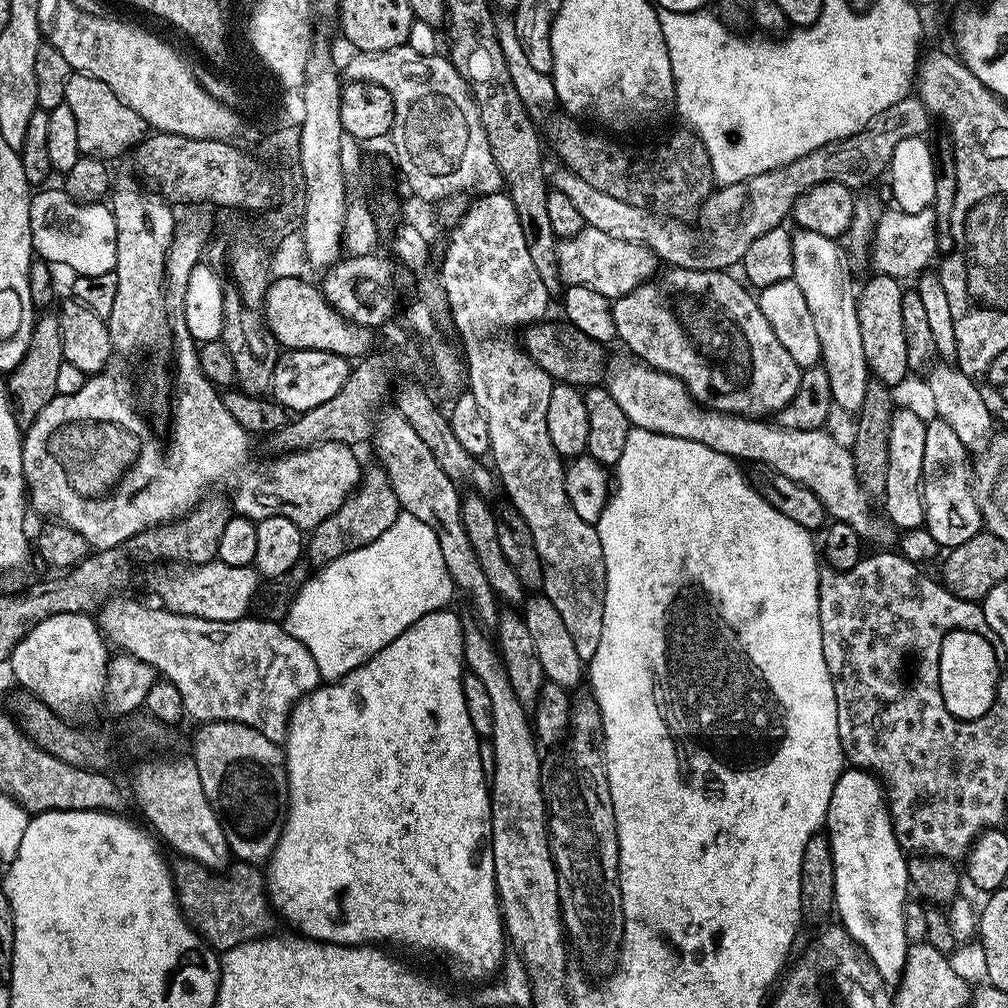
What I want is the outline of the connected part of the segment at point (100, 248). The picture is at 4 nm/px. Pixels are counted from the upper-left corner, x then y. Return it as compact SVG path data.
M59 187L47 188L40 190L45 192L37 191L30 202L30 230L35 255L52 266L61 264L62 267L69 268L76 276L113 271L116 267L116 223L111 207L104 202L78 204Z

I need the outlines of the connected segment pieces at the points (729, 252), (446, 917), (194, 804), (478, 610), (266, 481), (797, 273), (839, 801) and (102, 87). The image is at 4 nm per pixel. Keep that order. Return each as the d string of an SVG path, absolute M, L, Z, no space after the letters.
M907 96L884 110L882 114L875 117L867 128L848 136L844 140L835 140L826 146L819 147L818 150L811 151L810 154L803 155L802 158L795 159L794 162L787 163L786 166L775 168L766 174L755 175L754 178L744 179L740 183L723 185L714 190L711 195L701 204L700 212L706 215L706 226L704 232L700 228L688 229L688 222L681 217L662 215L647 207L636 207L621 199L613 198L610 194L605 194L602 190L597 190L594 186L582 179L576 172L567 168L560 168L556 174L555 189L566 194L574 207L577 208L589 228L600 230L610 238L621 239L622 241L632 241L635 244L645 245L651 252L655 253L657 259L667 267L690 269L690 270L714 270L715 272L729 271L743 261L750 244L755 238L760 238L766 234L767 230L781 227L791 213L793 203L802 193L806 193L815 185L824 184L827 181L836 181L839 184L853 190L868 185L874 181L883 171L884 173L891 167L894 149L898 143L905 141L908 137L924 136L932 123L932 115L925 108L917 96Z
M452 610L426 614L422 618L418 618L418 622L411 624L405 632L398 634L398 638L394 638L394 642L390 642L382 650L378 650L378 654L371 656L365 664L350 670L350 674L346 674L340 680L321 683L320 687L315 688L313 692L306 693L297 704L292 705L292 710L288 713L288 735L282 741L284 765L288 768L288 811L284 817L284 829L274 846L272 857L266 861L266 887L268 899L272 901L273 909L278 913L279 919L283 923L285 920L286 923L293 924L297 928L295 931L301 937L318 940L321 944L370 944L373 946L401 944L404 948L421 948L424 952L437 952L438 955L445 956L452 963L452 968L458 975L465 976L468 980L484 980L487 976L495 977L505 963L506 933L500 914L500 898L496 895L496 875L494 874L494 854L492 853L492 798L490 784L486 779L486 760L485 757L484 760L480 757L482 740L477 736L474 726L470 726L470 714L466 714L466 698L462 694L462 680L466 675L464 630L465 625L460 624L459 618L452 613Z
M191 758L148 760L145 764L138 765L132 776L132 792L140 803L140 812L145 816L143 819L150 825L151 831L165 845L168 843L174 851L180 852L176 854L197 860L203 868L209 870L224 870L229 867L230 853L225 827L214 814L206 798L206 790L202 790L198 766Z
M395 410L383 412L381 411L375 417L374 431L370 437L370 444L376 447L376 456L380 459L377 460L379 467L386 470L390 478L390 486L394 486L394 494L398 498L401 509L418 518L418 522L426 522L426 526L434 530L452 583L459 591L460 588L464 591L473 614L481 620L479 623L485 629L495 629L502 610L498 605L497 594L490 588L490 583L478 564L478 558L475 557L474 549L470 546L469 535L462 526L461 489L448 477L446 470L438 466L434 454L430 454L430 450L422 443L422 438L418 438L414 426L410 426L410 422L406 422L406 418L402 418L400 412Z
M326 442L313 448L304 448L301 452L285 452L277 455L277 460L272 460L268 468L256 468L248 472L236 484L236 489L230 495L230 504L235 515L246 516L253 522L259 522L271 516L290 518L302 530L311 530L318 526L318 522L326 522L334 510L342 504L347 496L352 495L360 482L362 463L355 456L353 449L346 444Z
M796 230L792 232L792 245L794 246L794 274L798 290L802 290L802 298L806 298L807 319L812 319L812 332L816 335L816 344L820 347L822 367L826 374L830 374L830 394L833 405L844 412L859 413L862 406L862 398L866 398L866 386L870 379L868 363L866 362L866 350L862 350L862 330L858 330L858 299L857 285L852 285L852 273L854 268L849 263L849 256L843 247L839 248L837 241L830 236L814 234Z
M853 767L841 772L838 782L834 782L834 794L830 794L826 835L834 864L835 915L837 917L840 915L839 923L847 930L860 951L868 957L885 985L895 985L900 975L904 973L904 963L910 943L906 938L904 925L904 903L910 899L909 857L900 847L898 838L894 834L892 815L888 813L888 798L884 794L884 785L873 773Z
M73 74L66 82L63 103L70 106L74 114L74 123L78 125L78 150L85 156L120 156L146 133L143 118L130 110L130 106L126 106L110 86L106 86L106 82L98 82L98 78Z

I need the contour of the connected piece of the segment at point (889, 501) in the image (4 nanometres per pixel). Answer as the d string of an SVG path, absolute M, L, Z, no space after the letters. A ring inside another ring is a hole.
M897 407L890 422L890 452L886 462L886 488L882 499L883 515L897 530L924 527L922 457L926 446L926 420L912 408Z

